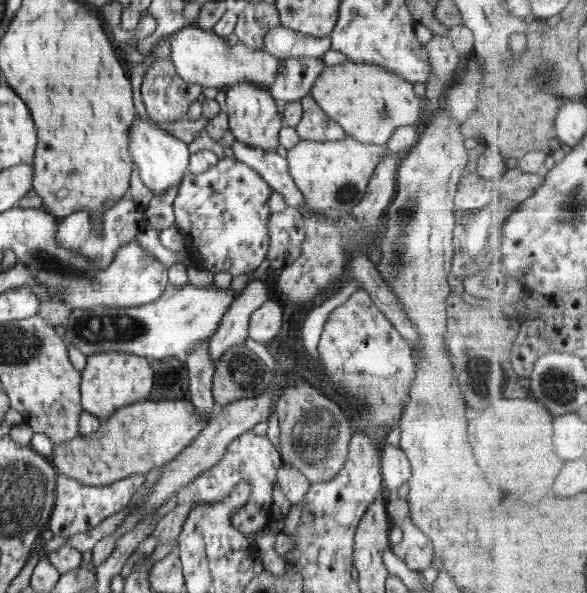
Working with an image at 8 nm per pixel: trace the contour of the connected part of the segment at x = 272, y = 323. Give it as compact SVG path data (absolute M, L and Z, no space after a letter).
M269 299L251 315L247 336L256 342L266 344L278 336L282 320L283 308Z

